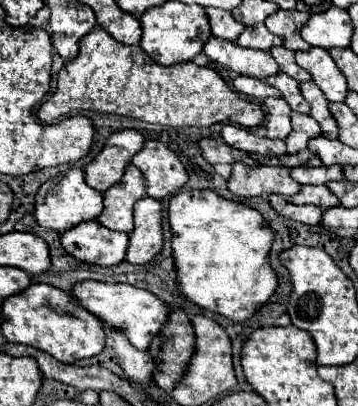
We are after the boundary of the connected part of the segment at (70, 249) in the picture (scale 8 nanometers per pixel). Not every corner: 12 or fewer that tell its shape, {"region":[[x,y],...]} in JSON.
{"region":[[86,221],[60,237],[66,253],[112,267],[124,261],[128,235]]}

